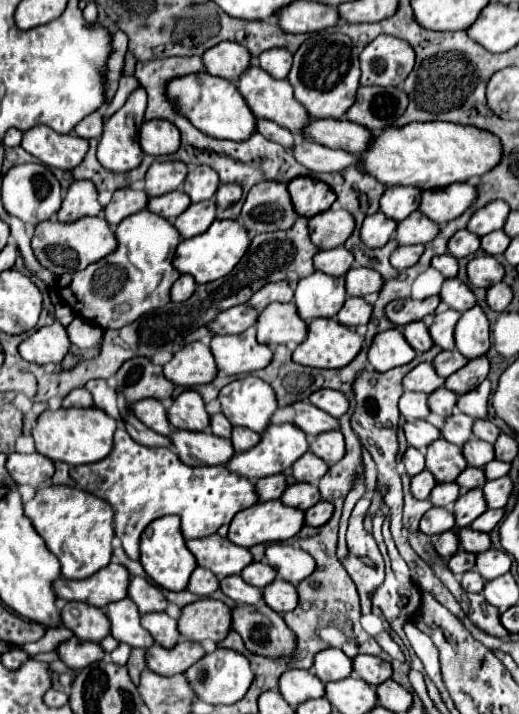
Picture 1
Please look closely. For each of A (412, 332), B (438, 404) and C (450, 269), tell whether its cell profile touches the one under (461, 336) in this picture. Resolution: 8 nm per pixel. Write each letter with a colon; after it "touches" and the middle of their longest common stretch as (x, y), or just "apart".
A: apart
B: apart
C: apart

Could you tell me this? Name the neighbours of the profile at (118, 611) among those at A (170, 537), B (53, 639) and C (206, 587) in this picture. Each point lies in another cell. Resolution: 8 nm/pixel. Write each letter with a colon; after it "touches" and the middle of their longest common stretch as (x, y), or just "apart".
A: apart
B: apart
C: apart

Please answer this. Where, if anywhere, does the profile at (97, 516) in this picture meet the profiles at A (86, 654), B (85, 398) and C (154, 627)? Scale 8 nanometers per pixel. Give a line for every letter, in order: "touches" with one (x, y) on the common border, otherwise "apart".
A: apart
B: apart
C: apart

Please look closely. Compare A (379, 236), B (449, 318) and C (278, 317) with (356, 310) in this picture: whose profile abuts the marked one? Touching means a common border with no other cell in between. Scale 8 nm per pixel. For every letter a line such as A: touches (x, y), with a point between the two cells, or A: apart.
A: apart
B: apart
C: apart

